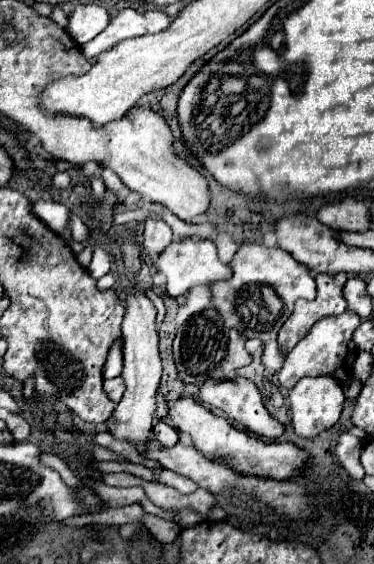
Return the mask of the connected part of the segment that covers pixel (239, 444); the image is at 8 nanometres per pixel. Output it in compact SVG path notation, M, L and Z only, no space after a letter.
M190 397L178 399L170 405L170 419L178 431L184 431L192 437L194 447L206 459L226 463L238 473L250 473L256 477L270 477L282 481L288 479L294 469L300 469L308 459L308 455L292 443L264 443L256 437L250 437L248 433L234 429L224 417L216 417L212 411L208 411L204 405L196 403Z

